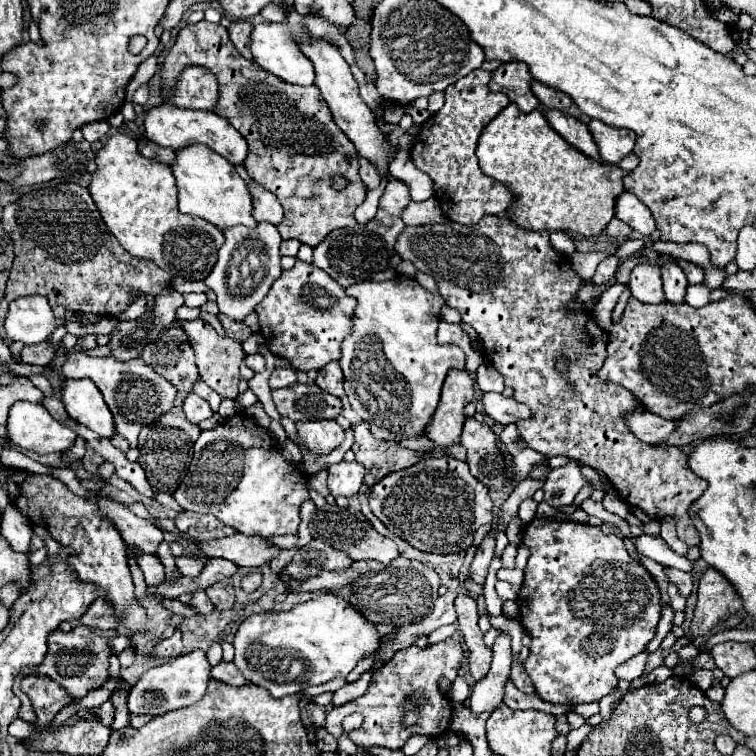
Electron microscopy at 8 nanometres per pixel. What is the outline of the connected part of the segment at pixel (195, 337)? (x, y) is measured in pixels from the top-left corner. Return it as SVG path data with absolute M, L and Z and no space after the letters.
M196 318L196 320L190 320L190 322L182 322L182 330L186 332L188 340L190 340L190 346L194 348L194 354L196 354L196 366L200 370L200 378L212 388L216 390L222 398L236 398L238 396L238 382L240 382L240 362L244 360L244 350L238 342L234 342L232 338L222 338L216 334L216 330Z

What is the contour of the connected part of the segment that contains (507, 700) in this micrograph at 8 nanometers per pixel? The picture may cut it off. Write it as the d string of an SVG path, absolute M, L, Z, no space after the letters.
M512 680L506 682L504 704L506 704L510 710L536 708L536 710L542 710L542 712L548 712L548 714L568 714L568 712L570 712L570 706L560 706L560 704L544 702L536 692L534 692L534 694L524 694L524 692L520 692L520 690L512 684Z

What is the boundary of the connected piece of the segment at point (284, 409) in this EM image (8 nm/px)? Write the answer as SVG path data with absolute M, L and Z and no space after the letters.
M292 384L288 388L272 390L272 400L280 416L298 420L330 420L342 410L340 398L322 392L316 384Z

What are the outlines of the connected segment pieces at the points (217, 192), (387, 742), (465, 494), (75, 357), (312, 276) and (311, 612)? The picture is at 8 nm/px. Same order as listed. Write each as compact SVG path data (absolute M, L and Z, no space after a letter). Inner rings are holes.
M192 144L186 148L176 150L176 156L170 164L172 174L176 178L178 188L178 208L182 214L198 216L208 220L210 224L218 226L220 230L228 226L256 226L256 220L250 216L252 200L250 192L246 190L246 182L238 176L234 166L218 156L214 150L206 148L204 144Z
M448 638L444 642L438 642L438 644L432 644L432 646L426 646L426 648L414 646L414 648L406 648L406 652L398 652L398 656L394 656L394 660L390 660L390 664L386 664L386 668L382 668L382 672L374 672L372 674L370 686L368 686L368 690L360 698L356 698L352 702L348 702L348 704L344 704L344 706L334 708L334 710L328 712L326 726L324 726L326 732L330 732L336 738L342 736L344 734L344 730L342 730L344 716L358 712L358 714L364 716L364 722L362 722L362 726L358 730L352 730L348 734L348 738L354 744L362 744L362 746L384 746L384 748L390 748L390 750L400 750L406 744L406 740L410 736L414 736L414 734L424 734L424 736L430 736L430 738L444 734L448 730L448 726L450 726L452 702L448 700L446 692L440 690L440 684L438 682L440 682L440 678L448 678L450 682L454 682L456 672L462 666L462 660L464 660L464 646L462 646L462 642L456 642L452 638ZM408 710L416 710L418 716L420 716L418 722L412 724L412 726L406 726L402 722L402 718L404 718L404 714Z
M452 456L424 460L382 478L370 488L370 510L390 532L416 550L432 554L468 550L474 532L494 518L488 488L470 474L466 462Z
M70 350L66 356L66 362L62 366L62 372L66 378L90 378L98 390L102 392L112 416L114 416L114 428L120 436L124 436L130 446L134 448L138 442L138 434L144 426L152 424L162 412L172 408L174 404L174 386L166 384L162 376L158 376L150 366L146 366L140 358L120 362L112 356L108 358L94 358L84 354L82 350Z
M296 260L296 266L284 270L274 282L274 288L270 288L266 298L258 304L256 314L270 352L288 360L292 368L308 372L338 360L340 344L352 328L354 308L356 300L346 296L344 288L326 276L326 272L320 272L314 264Z
M328 592L288 612L264 612L244 620L234 638L234 664L246 680L266 688L274 698L282 698L302 692L306 686L348 676L358 660L380 648L380 640L376 624L368 622L344 598Z

